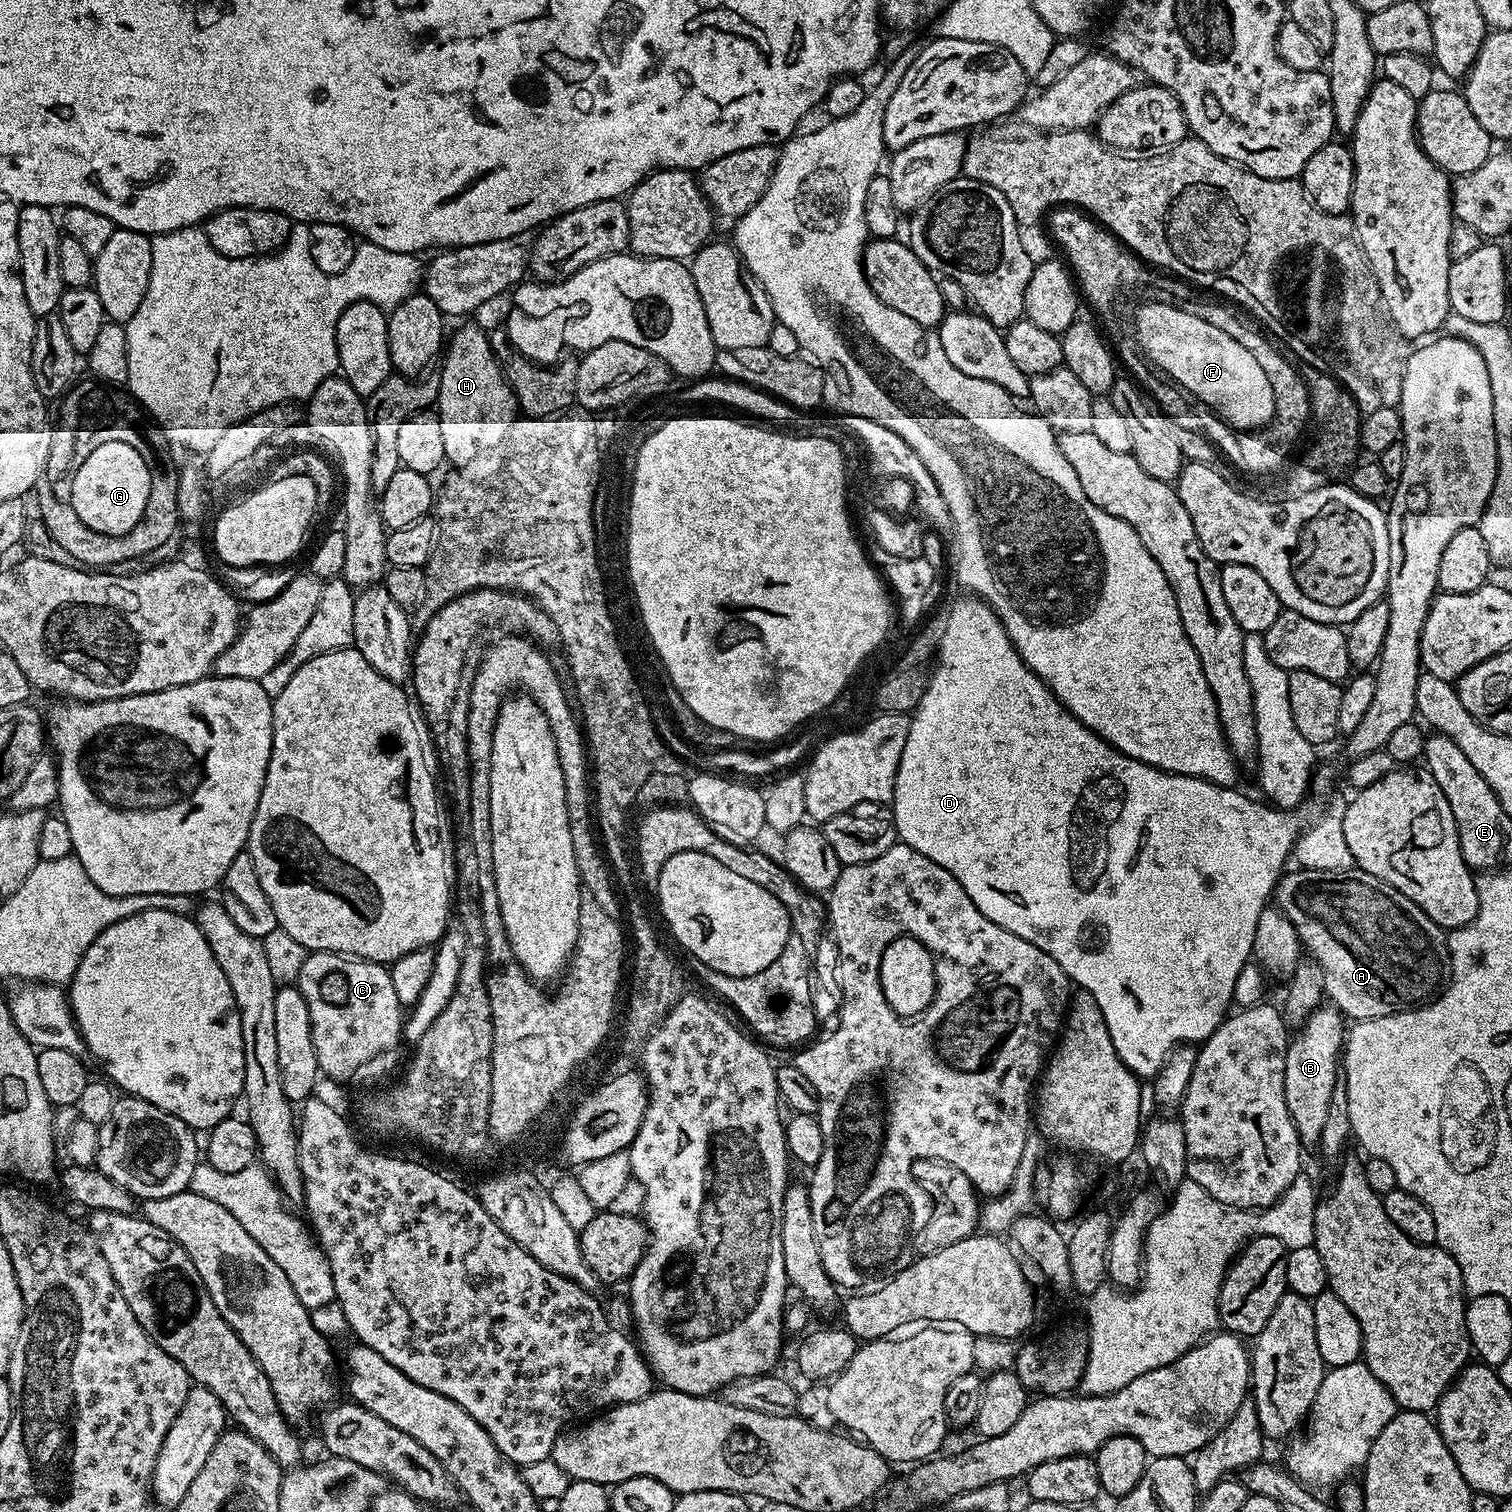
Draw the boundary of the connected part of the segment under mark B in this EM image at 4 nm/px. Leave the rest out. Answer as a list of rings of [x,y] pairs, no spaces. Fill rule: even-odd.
[[[1321,1006],[1310,1013],[1291,1037],[1286,1054],[1284,1093],[1286,1110],[1294,1122],[1301,1145],[1319,1145],[1326,1114],[1330,1111],[1330,1094],[1334,1094],[1334,1082],[1342,1064],[1342,1049],[1346,1043],[1346,1020],[1337,1008]]]

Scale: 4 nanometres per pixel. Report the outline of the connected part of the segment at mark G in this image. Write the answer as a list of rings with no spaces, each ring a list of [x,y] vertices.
[[[108,442],[77,466],[70,481],[70,492],[71,488],[71,506],[90,531],[102,536],[124,536],[134,530],[146,510],[146,498],[150,498],[152,489],[152,468],[134,446]]]

